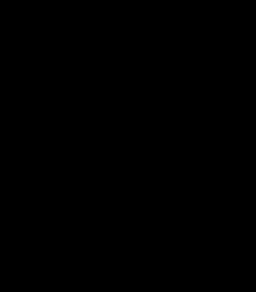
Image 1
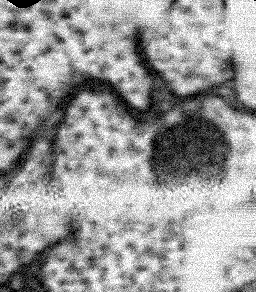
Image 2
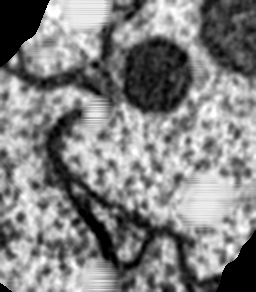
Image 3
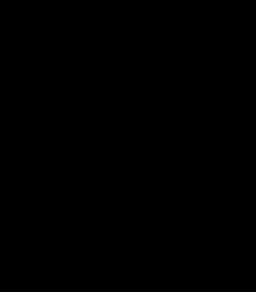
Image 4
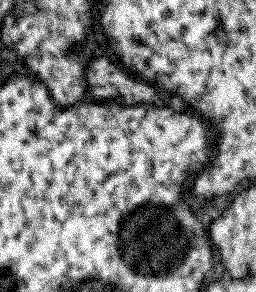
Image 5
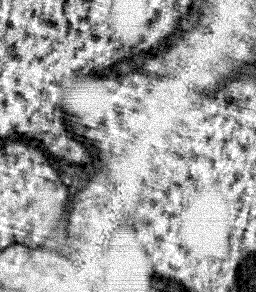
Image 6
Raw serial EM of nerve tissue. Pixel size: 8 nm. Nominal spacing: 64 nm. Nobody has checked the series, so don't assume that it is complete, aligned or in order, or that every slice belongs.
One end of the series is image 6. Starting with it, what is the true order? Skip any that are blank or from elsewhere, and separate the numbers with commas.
6, 3, 5, 2

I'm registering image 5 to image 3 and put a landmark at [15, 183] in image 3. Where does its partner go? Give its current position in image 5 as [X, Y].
[228, 79]

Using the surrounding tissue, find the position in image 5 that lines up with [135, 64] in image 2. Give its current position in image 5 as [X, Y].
[237, 179]

